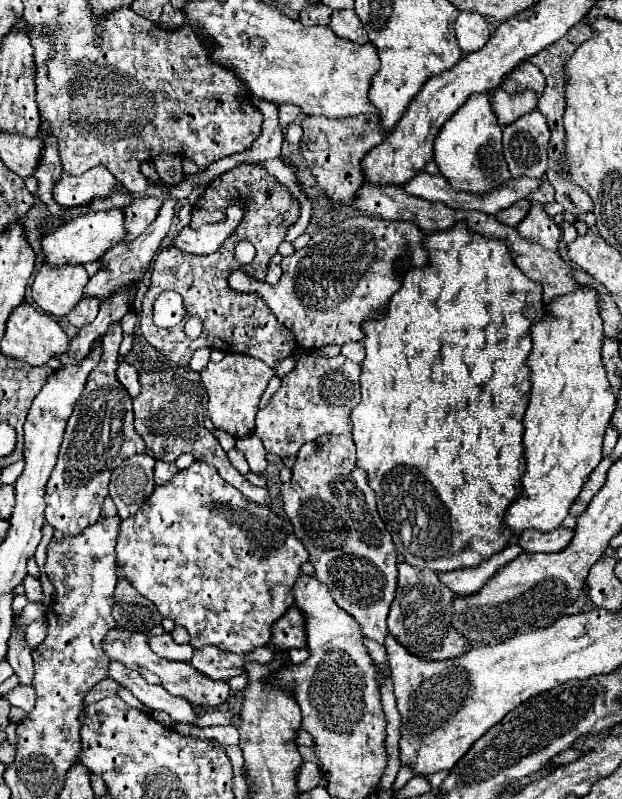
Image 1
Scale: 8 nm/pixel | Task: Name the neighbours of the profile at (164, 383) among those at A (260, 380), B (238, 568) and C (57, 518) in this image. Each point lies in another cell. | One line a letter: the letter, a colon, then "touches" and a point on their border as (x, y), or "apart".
A: touches (205, 393)
B: touches (232, 485)
C: touches (134, 426)

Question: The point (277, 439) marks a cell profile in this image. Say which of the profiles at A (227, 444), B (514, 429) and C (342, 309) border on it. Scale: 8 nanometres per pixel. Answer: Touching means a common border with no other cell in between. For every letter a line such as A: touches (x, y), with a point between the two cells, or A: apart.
A: apart
B: touches (360, 398)
C: touches (305, 349)

